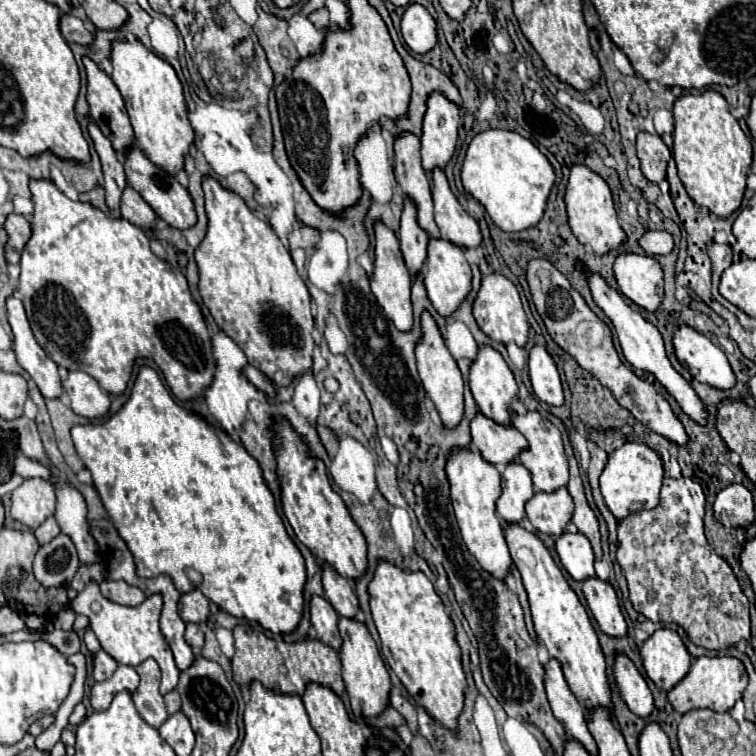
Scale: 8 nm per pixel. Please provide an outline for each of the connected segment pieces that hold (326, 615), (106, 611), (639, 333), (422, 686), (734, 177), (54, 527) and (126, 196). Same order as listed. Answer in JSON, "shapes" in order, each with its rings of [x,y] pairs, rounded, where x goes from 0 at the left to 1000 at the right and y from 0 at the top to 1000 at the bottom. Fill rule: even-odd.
{"shapes":[[[[415,787],[410,792],[410,821],[421,837],[421,845],[426,845],[426,851],[450,861],[452,845],[447,840],[447,811],[429,790]]],[[[116,771],[111,776],[111,782],[106,782],[95,795],[93,795],[93,806],[103,813],[114,813],[119,819],[119,829],[124,835],[124,840],[130,843],[135,858],[151,869],[156,877],[167,877],[167,880],[185,880],[193,872],[206,872],[206,877],[214,885],[214,919],[220,919],[222,914],[228,914],[235,903],[235,893],[238,885],[230,877],[228,861],[217,845],[217,840],[212,837],[212,808],[214,808],[214,790],[212,787],[198,787],[190,798],[185,798],[183,803],[161,803],[156,798],[146,798],[135,784],[132,776],[127,771]]],[[[780,364],[780,382],[783,382],[783,390],[786,390],[786,398],[791,401],[791,406],[804,417],[804,422],[810,425],[815,440],[817,440],[817,448],[820,448],[820,456],[823,456],[823,464],[825,464],[825,472],[831,475],[831,480],[841,488],[849,488],[849,491],[857,491],[868,499],[868,504],[897,530],[897,536],[902,538],[902,544],[923,562],[934,562],[937,560],[937,544],[929,533],[929,528],[921,522],[921,517],[915,515],[915,509],[889,485],[884,470],[881,470],[881,462],[878,462],[878,451],[876,451],[876,443],[873,438],[857,427],[847,414],[841,414],[839,409],[833,409],[825,398],[825,393],[812,385],[810,380],[804,380],[804,374],[794,366],[794,364]]],[[[503,739],[487,771],[487,787],[505,866],[516,885],[553,933],[587,962],[601,962],[614,935],[616,896],[608,877],[608,856],[601,845],[601,824],[590,813],[574,774],[558,755],[537,755]]],[[[950,120],[902,126],[892,136],[892,210],[897,234],[918,269],[950,287],[968,284],[981,266],[987,231],[995,218],[995,189],[966,149]]],[[[63,684],[63,687],[45,702],[45,708],[48,708],[48,713],[50,713],[53,721],[66,718],[77,705],[79,705],[79,697],[77,697],[77,692],[74,692],[71,684]]],[[[167,245],[167,250],[161,253],[159,284],[161,284],[167,292],[172,292],[172,295],[177,295],[177,298],[183,298],[183,300],[188,300],[188,303],[193,303],[193,300],[206,300],[206,298],[204,298],[206,282],[201,279],[201,274],[198,274],[172,245]]]]}

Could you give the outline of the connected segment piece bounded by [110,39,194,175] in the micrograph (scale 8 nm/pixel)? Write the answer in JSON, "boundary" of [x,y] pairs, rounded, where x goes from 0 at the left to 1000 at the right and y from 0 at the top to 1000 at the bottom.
{"boundary":[[[183,52],[151,54],[146,81],[151,89],[146,102],[164,128],[183,194],[188,194],[209,221],[220,221],[225,231],[233,231],[233,226],[243,221],[243,205],[257,189],[257,171],[249,160],[241,110],[230,89]]]}

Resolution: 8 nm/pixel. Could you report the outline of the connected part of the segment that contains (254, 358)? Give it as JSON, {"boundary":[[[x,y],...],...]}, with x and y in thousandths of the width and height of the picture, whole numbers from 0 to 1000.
{"boundary":[[[278,231],[267,237],[270,263],[272,263],[272,284],[275,284],[275,306],[267,321],[257,332],[257,343],[262,351],[262,385],[270,403],[278,409],[283,425],[328,472],[328,480],[344,485],[344,491],[365,509],[384,509],[389,496],[399,496],[399,491],[413,488],[413,464],[415,464],[415,422],[410,414],[410,388],[405,374],[397,369],[392,351],[384,340],[384,332],[373,324],[362,303],[336,284],[336,279],[325,271],[325,266],[310,253],[294,247]]]}

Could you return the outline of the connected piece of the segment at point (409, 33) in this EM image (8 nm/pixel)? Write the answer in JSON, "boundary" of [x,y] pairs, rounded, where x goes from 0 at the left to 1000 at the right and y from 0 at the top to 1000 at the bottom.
{"boundary":[[[545,4],[537,9],[532,20],[532,49],[553,73],[561,73],[577,62],[577,28],[558,7]]]}

